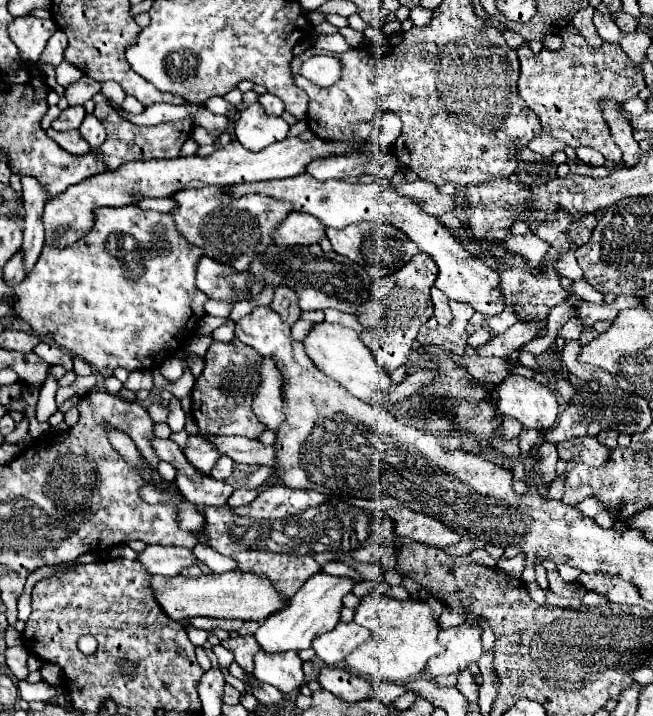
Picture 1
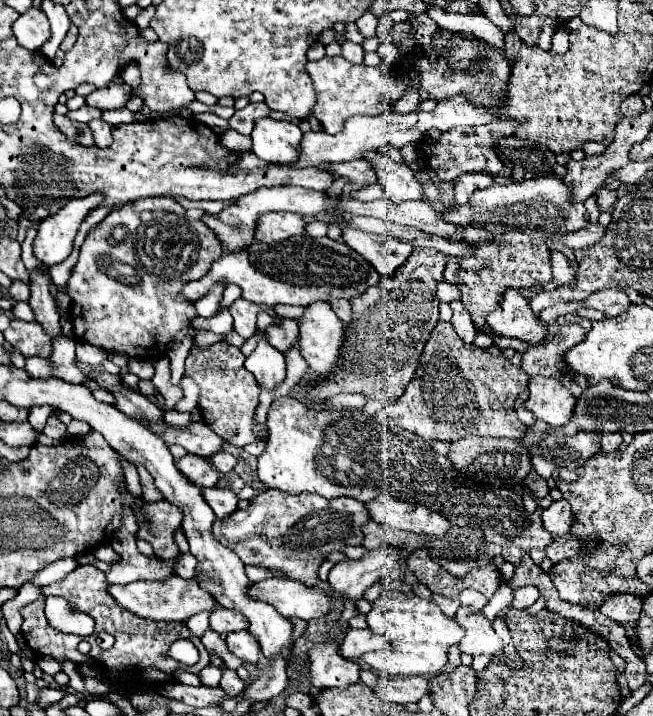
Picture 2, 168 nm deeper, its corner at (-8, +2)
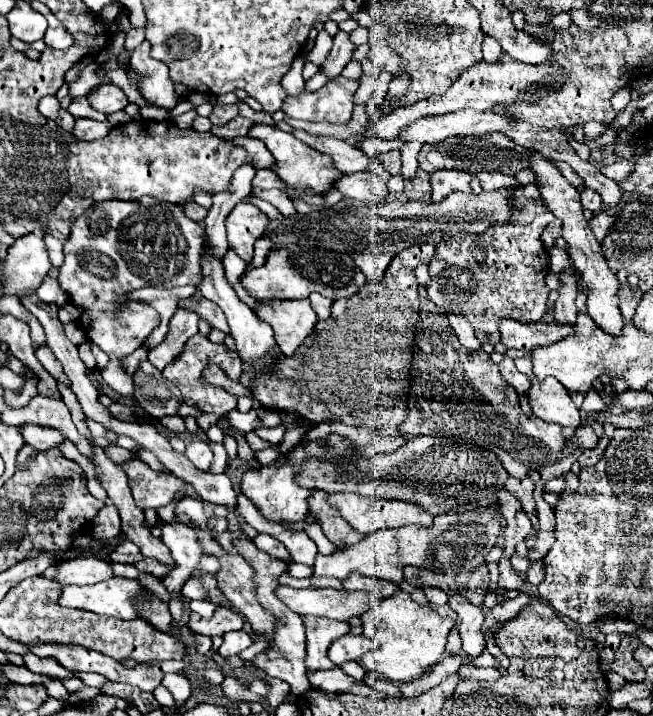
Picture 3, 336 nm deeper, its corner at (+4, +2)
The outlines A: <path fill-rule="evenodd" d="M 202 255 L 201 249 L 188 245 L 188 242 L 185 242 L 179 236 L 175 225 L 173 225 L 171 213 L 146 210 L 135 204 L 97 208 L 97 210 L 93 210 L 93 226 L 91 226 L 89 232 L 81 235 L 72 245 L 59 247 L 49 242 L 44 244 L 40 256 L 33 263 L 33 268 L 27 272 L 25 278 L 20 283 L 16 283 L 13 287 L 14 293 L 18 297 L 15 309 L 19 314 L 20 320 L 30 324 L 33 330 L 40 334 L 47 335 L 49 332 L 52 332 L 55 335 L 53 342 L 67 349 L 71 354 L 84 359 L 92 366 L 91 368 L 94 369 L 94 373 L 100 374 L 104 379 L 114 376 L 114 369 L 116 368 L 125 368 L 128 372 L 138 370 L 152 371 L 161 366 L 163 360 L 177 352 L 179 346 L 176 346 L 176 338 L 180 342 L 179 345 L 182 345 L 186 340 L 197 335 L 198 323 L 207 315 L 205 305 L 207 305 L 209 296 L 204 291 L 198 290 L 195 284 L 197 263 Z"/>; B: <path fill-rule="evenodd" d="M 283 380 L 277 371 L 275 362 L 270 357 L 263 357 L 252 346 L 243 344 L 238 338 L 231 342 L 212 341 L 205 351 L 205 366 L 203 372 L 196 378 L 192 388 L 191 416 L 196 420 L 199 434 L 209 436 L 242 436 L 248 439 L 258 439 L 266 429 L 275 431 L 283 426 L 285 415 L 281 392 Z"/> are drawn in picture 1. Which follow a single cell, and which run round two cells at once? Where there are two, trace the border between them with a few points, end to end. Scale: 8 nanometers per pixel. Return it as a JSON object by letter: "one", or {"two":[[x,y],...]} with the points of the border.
{"A":"one","B":{"two":[[263,357],[259,367],[260,380],[254,392],[252,409],[267,428]]}}

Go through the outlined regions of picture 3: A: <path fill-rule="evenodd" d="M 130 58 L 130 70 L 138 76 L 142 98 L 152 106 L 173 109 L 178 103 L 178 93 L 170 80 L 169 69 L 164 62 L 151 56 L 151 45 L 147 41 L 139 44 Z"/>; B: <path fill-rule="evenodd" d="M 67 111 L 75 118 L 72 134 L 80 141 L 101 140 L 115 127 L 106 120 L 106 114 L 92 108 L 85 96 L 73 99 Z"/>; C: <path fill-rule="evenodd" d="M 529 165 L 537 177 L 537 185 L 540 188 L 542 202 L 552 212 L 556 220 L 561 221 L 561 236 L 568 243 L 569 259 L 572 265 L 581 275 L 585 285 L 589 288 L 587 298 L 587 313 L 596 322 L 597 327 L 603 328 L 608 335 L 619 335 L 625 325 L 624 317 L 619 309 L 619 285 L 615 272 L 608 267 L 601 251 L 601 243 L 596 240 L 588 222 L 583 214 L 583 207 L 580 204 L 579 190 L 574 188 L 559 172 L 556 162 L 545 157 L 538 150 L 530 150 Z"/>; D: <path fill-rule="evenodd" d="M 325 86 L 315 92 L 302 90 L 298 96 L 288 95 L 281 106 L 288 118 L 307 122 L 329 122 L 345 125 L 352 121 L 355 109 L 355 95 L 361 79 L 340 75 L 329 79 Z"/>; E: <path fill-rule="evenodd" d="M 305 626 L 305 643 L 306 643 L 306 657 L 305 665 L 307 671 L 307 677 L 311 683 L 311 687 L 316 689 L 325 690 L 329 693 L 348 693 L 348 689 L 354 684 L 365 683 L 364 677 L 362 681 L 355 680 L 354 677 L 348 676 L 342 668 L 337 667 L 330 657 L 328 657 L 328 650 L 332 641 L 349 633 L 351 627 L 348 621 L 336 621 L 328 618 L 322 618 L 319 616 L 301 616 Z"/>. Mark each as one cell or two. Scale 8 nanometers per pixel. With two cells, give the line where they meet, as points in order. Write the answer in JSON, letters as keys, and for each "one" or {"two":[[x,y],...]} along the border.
{"A":"one","B":{"two":[[75,119],[85,117],[106,121]]},"C":"one","D":"one","E":{"two":[[336,667],[309,671],[307,673]]}}

